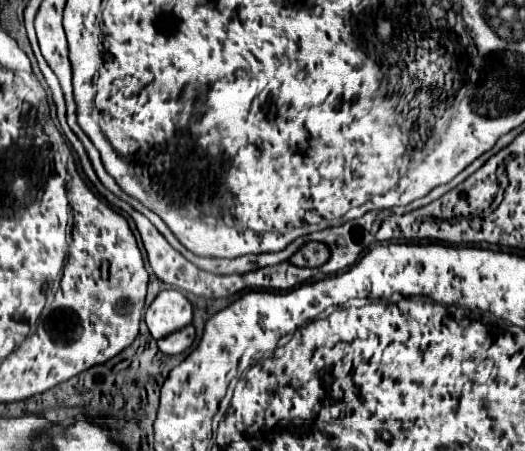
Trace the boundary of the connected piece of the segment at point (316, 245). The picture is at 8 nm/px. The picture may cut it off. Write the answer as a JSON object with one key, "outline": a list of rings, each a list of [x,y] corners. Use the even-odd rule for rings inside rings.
{"outline":[[[309,241],[289,261],[293,261],[293,265],[301,265],[301,267],[319,267],[329,259],[329,255],[331,255],[331,251],[325,243]]]}

